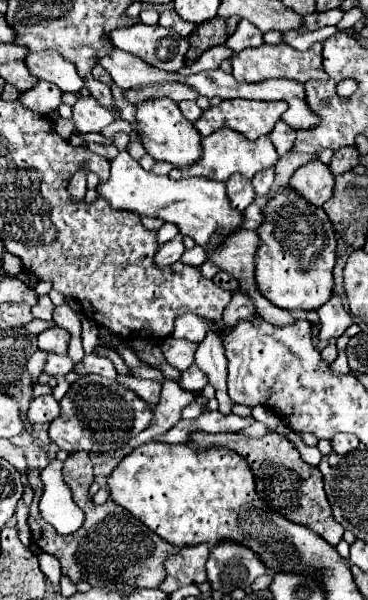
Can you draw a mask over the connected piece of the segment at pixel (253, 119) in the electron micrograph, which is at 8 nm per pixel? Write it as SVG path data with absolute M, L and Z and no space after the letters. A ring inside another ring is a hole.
M222 100L218 106L210 106L194 122L194 128L208 136L218 128L232 128L244 134L248 140L256 140L272 132L274 124L286 110L286 102L250 102L250 100Z

